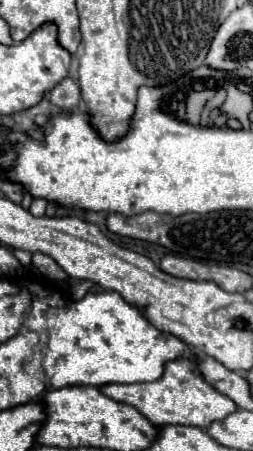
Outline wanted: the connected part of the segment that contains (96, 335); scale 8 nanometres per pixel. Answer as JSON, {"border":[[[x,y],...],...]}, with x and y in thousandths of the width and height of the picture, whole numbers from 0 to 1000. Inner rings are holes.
{"border":[[[95,616],[71,630],[103,634],[134,661],[103,710],[111,727],[190,741],[190,767],[166,785],[166,825],[206,860],[609,847],[632,838],[648,803],[767,789],[711,749],[609,727],[553,683],[506,674],[466,647],[348,647],[324,665],[253,674],[237,652],[174,647],[166,616]]]}

